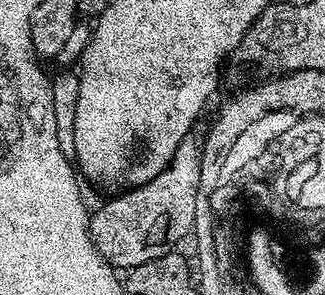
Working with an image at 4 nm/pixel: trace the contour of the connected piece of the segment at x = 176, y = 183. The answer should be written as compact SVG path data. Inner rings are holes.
M191 135L184 138L180 147L176 147L176 155L172 155L168 167L164 167L164 171L160 171L156 179L111 196L114 197L111 201L104 202L98 210L90 213L92 243L96 251L108 264L114 266L115 270L129 271L144 263L152 263L152 259L160 259L160 255L177 250L178 244L185 237L187 240L191 236L194 227L193 219L196 214L196 195L200 191L200 171L198 170L200 141L196 137Z

